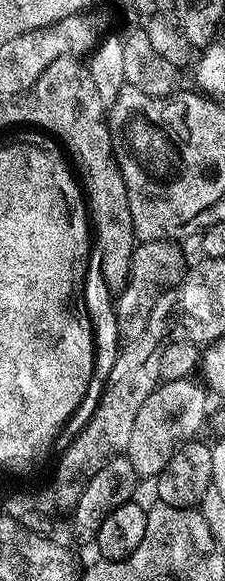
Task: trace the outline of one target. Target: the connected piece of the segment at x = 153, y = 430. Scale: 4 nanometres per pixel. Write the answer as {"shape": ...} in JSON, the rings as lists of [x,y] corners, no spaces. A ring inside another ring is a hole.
{"shape":[[[192,378],[163,381],[138,412],[126,453],[137,477],[155,478],[166,466],[166,462],[170,462],[177,448],[199,433],[196,431],[203,426],[204,419],[208,416],[209,393],[203,383],[195,384],[194,381]]]}

